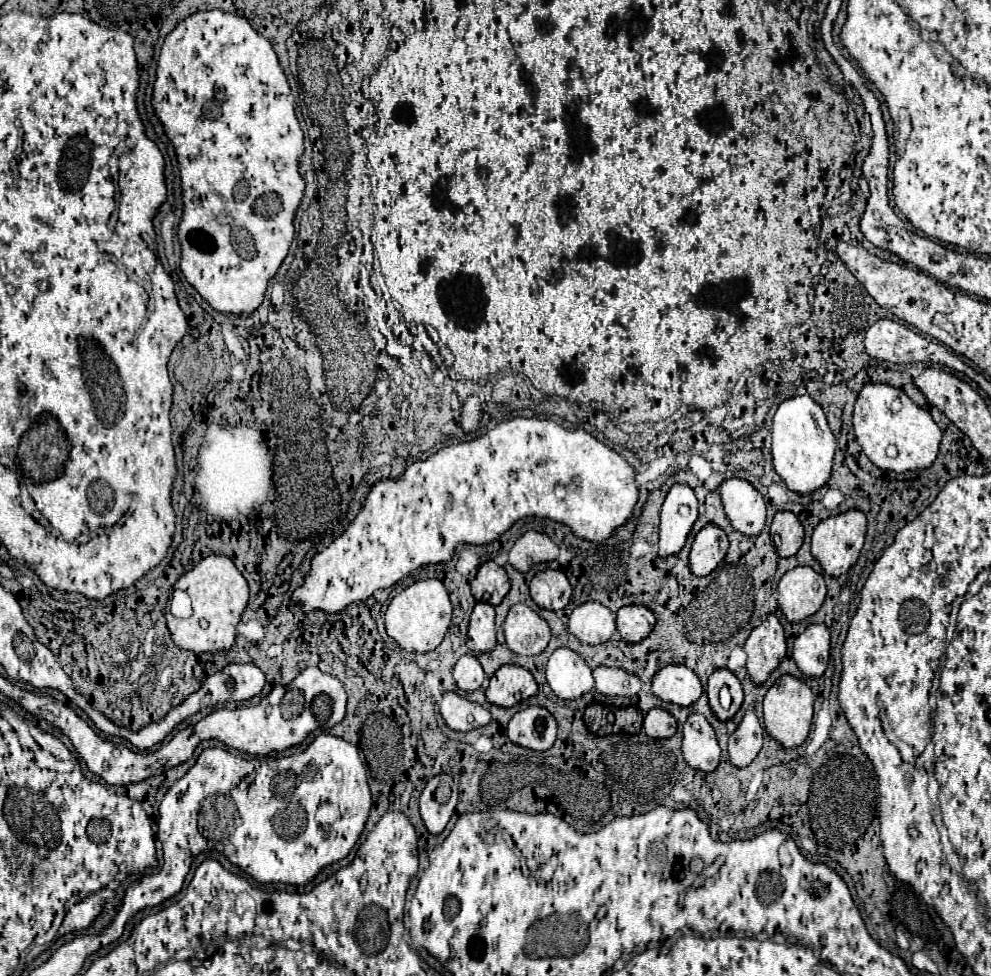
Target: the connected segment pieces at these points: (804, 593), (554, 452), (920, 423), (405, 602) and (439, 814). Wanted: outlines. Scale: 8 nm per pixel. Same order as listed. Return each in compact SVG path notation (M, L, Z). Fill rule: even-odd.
M807 565L787 571L781 577L777 591L779 607L791 623L799 623L809 615L817 613L825 601L823 575L819 575L815 569Z
M517 417L479 439L443 447L429 459L409 465L397 479L379 481L351 527L315 555L303 587L293 593L293 603L303 611L325 609L327 613L339 613L349 603L371 597L375 589L391 587L421 565L449 561L457 545L487 545L495 541L525 515L547 517L569 525L577 537L603 541L631 517L637 495L633 467L587 431L569 431L549 419ZM555 493L565 493L565 497L559 499Z
M867 383L855 401L853 431L863 453L883 471L905 473L931 467L939 453L941 431L927 409L917 407L903 389L887 383Z
M425 579L413 583L411 587L407 587L397 597L391 599L385 611L385 629L387 635L393 637L405 651L427 653L433 651L443 641L443 635L451 623L451 613L453 607L445 585L439 579Z
M441 773L427 781L427 785L419 797L419 811L421 811L421 819L423 819L425 827L429 829L429 833L439 835L445 829L451 815L455 813L455 805L457 805L457 785L451 775ZM441 781L447 781L451 785L451 797L445 803L435 801L435 789L439 787Z

